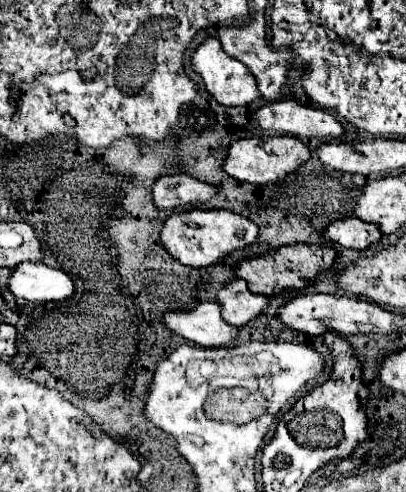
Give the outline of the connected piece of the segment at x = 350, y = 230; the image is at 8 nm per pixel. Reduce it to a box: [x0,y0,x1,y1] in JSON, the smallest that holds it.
[324,218,382,250]

